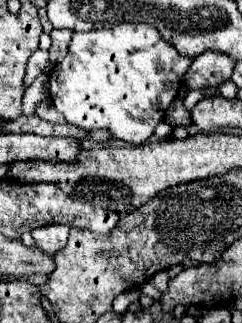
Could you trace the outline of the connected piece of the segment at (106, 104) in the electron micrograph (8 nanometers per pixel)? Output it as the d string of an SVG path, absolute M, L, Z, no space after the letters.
M122 22L89 32L75 32L69 44L69 54L49 74L49 98L73 126L79 126L83 130L107 128L119 140L145 144L153 134L155 124L163 120L167 106L177 96L179 82L189 66L191 58L179 56L179 52L175 52L175 46L167 44L167 40L153 24Z

